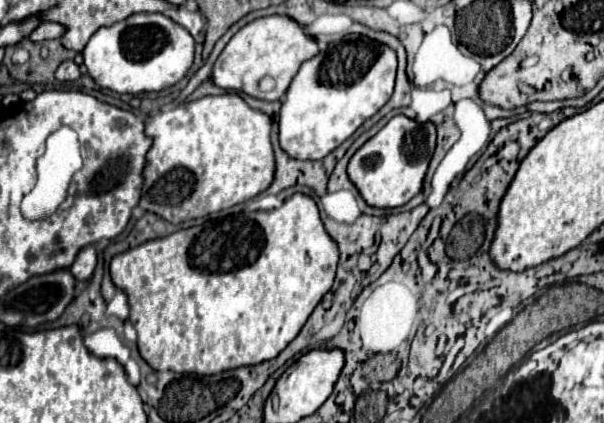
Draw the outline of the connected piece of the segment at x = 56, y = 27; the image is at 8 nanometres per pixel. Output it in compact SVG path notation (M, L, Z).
M42 22L42 24L30 34L30 40L34 40L34 42L44 42L44 40L50 40L50 38L60 38L64 30L66 30L66 28L62 28L62 24L46 24L46 22Z

